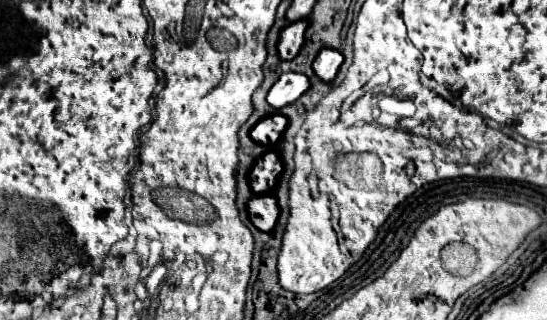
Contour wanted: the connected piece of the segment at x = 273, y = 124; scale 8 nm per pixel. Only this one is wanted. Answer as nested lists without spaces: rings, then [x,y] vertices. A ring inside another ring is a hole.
[[[274,113],[274,115],[262,119],[262,121],[252,129],[250,135],[252,135],[252,139],[254,139],[256,143],[262,143],[262,145],[274,145],[274,143],[282,137],[286,125],[288,125],[286,117],[280,115],[280,113]]]

